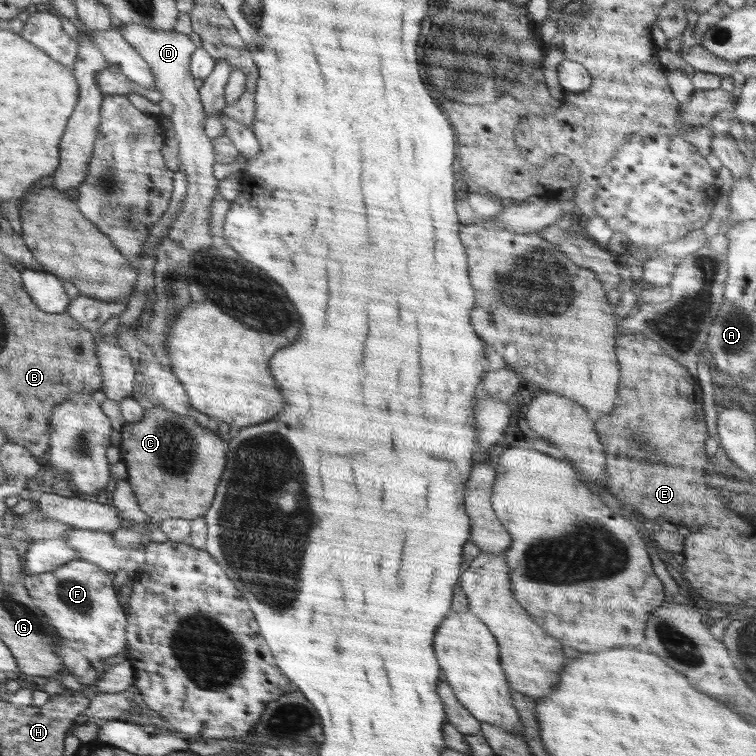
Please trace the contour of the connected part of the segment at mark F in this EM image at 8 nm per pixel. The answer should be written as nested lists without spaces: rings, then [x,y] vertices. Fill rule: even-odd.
[[[80,559],[66,562],[54,571],[23,575],[20,583],[56,629],[59,643],[55,653],[62,659],[65,670],[82,684],[82,688],[89,684],[95,688],[110,667],[103,660],[116,654],[125,654],[127,645],[127,618],[108,572]]]

